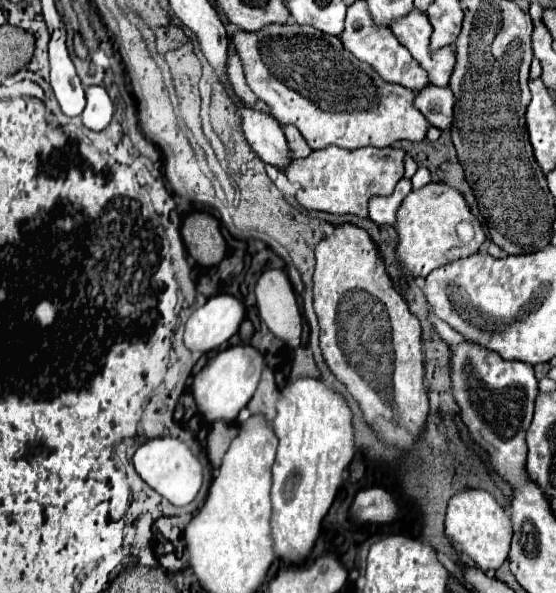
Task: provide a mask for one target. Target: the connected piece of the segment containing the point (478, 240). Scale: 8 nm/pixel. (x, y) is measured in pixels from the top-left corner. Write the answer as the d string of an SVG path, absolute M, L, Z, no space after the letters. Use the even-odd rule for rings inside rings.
M428 183L426 187L412 191L400 205L396 213L396 231L398 231L398 261L402 263L404 271L414 277L426 277L430 271L474 255L482 243L486 241L486 233L482 231L478 219L470 213L470 207L460 191L448 187L444 183ZM468 221L472 233L468 237L462 235L460 227Z

